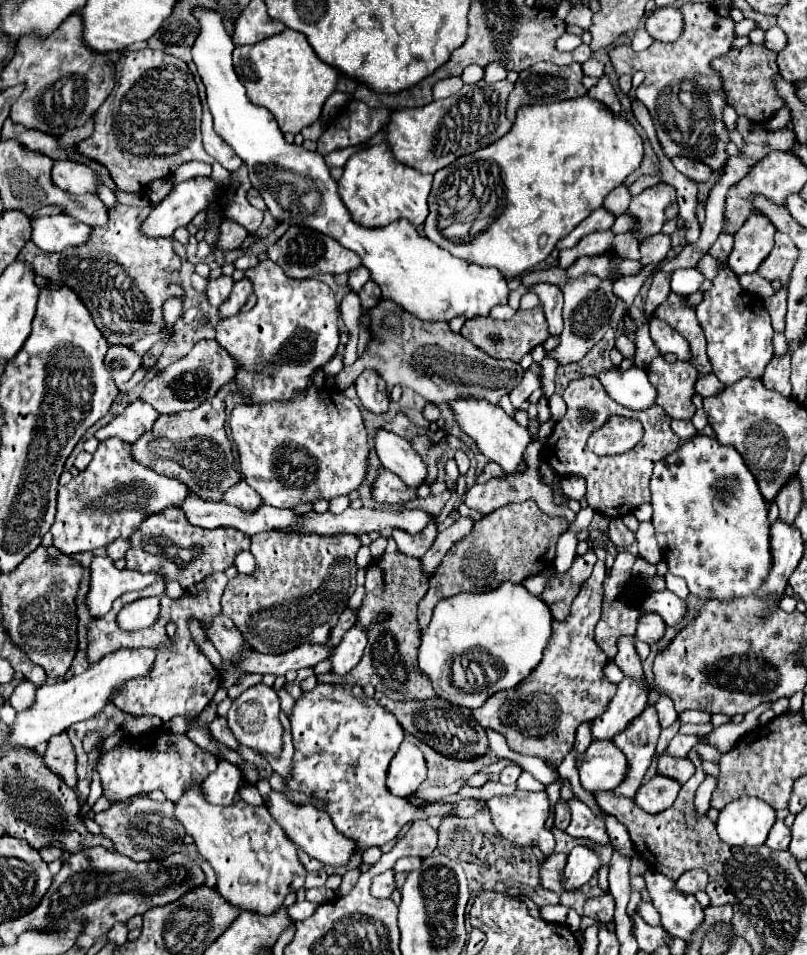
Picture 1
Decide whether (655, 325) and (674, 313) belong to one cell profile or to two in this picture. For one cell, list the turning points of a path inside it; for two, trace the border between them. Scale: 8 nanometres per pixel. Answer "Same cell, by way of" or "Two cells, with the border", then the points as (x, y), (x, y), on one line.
Two cells, with the border (653, 317), (667, 322), (676, 332), (680, 333), (680, 336), (683, 336), (683, 339), (687, 340), (691, 352), (689, 362)

